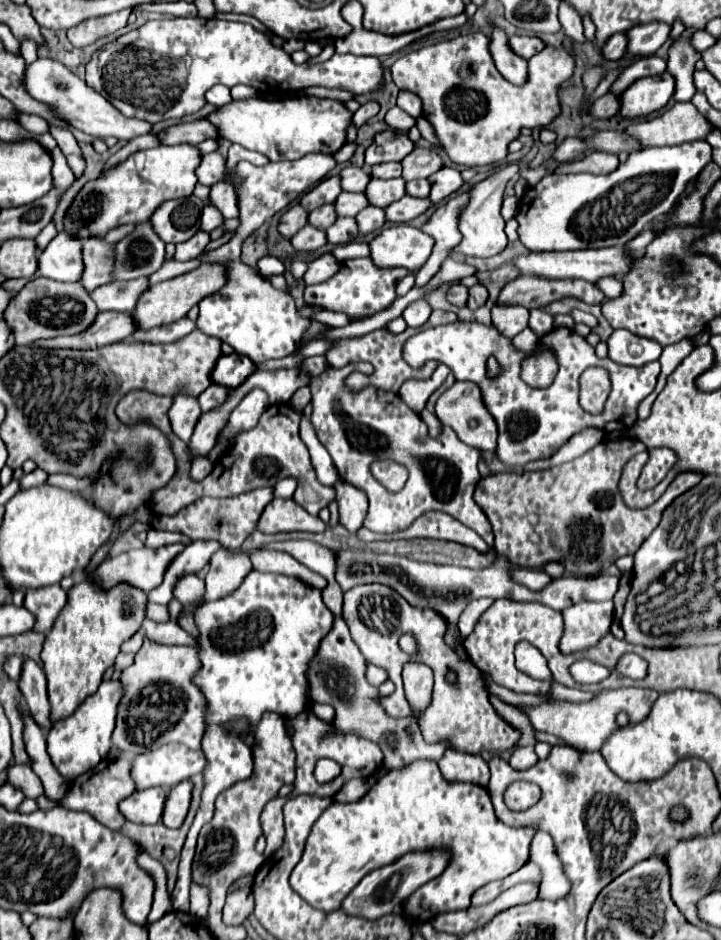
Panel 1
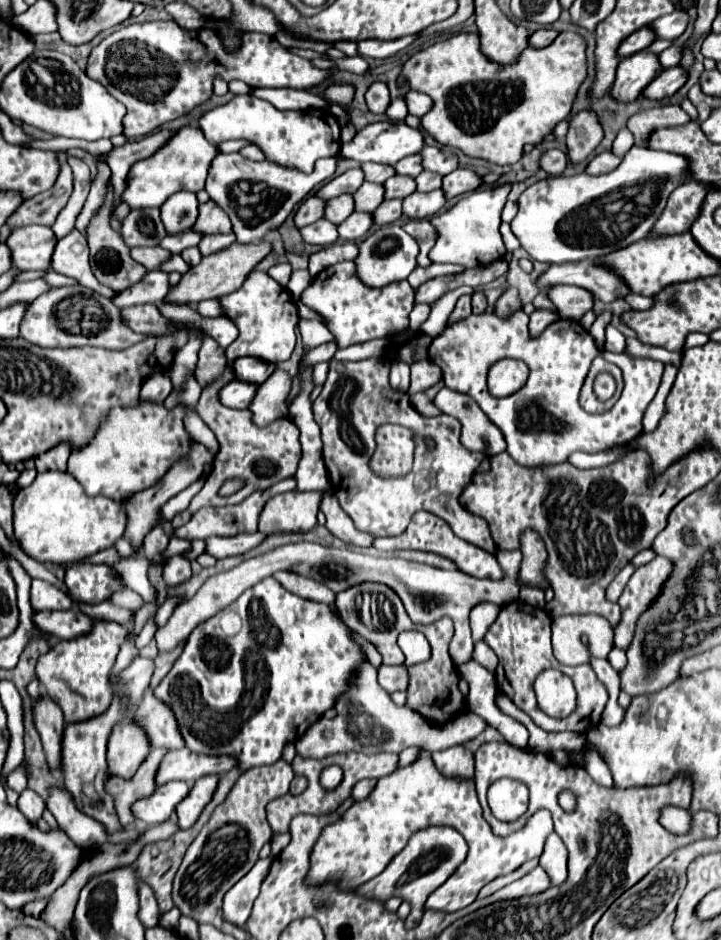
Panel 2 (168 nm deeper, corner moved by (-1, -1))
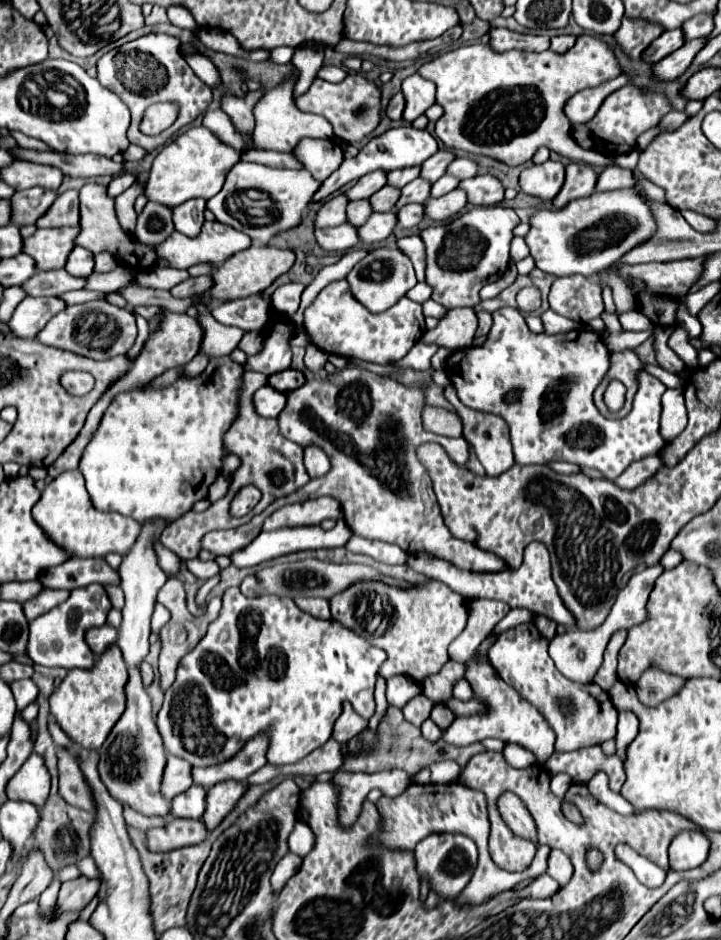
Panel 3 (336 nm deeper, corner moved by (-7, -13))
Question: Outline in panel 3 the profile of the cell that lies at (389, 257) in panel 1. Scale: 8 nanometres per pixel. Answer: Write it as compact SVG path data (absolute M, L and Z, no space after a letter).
M373 249L365 259L361 259L347 275L351 295L363 303L371 313L381 313L393 307L415 283L415 273L411 271L411 261L399 249Z

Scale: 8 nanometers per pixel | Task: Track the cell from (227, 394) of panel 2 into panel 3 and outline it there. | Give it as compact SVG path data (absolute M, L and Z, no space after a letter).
M265 385L255 393L255 409L259 411L259 415L263 417L277 417L287 403L287 395Z

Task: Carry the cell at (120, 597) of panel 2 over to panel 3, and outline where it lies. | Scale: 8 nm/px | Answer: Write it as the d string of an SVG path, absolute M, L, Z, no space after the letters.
M103 585L107 595L109 595L109 601L115 609L123 609L123 591L119 585Z

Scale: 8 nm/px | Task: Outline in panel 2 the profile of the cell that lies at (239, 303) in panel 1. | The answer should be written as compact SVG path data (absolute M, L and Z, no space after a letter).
M251 271L241 285L241 289L219 297L217 299L223 315L235 323L239 329L239 337L225 349L225 355L229 363L237 357L259 357L267 363L281 363L287 361L295 347L295 327L299 323L297 307L293 305L289 293L285 287L277 285L275 279L271 279L267 273Z

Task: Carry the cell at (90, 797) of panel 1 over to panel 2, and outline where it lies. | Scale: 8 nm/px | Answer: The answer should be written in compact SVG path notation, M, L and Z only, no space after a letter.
M151 749L151 753L145 757L141 767L131 779L121 779L119 775L111 775L105 781L105 791L113 797L117 819L123 827L127 827L133 819L131 805L137 799L143 799L145 795L151 795L157 785L153 783L153 775L157 773L157 763L161 763L161 755L165 755L167 749Z

